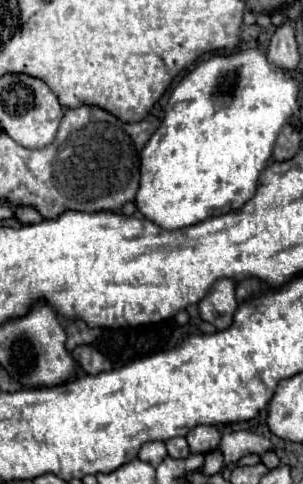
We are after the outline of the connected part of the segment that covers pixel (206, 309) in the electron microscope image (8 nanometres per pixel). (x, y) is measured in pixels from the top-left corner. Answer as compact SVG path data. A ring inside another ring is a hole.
M218 280L210 292L204 296L204 300L200 300L198 310L200 310L200 318L214 324L218 330L224 330L232 324L232 316L238 308L238 300L236 300L236 284L234 280Z

